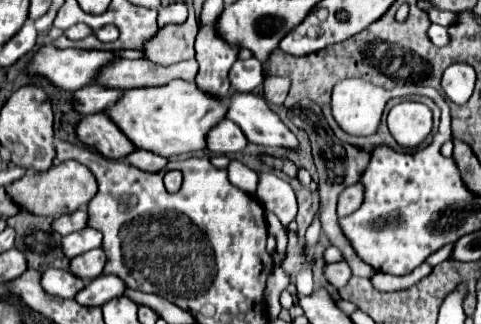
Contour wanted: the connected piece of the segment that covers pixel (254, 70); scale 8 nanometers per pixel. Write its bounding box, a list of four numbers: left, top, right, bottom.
[230,62,264,92]

